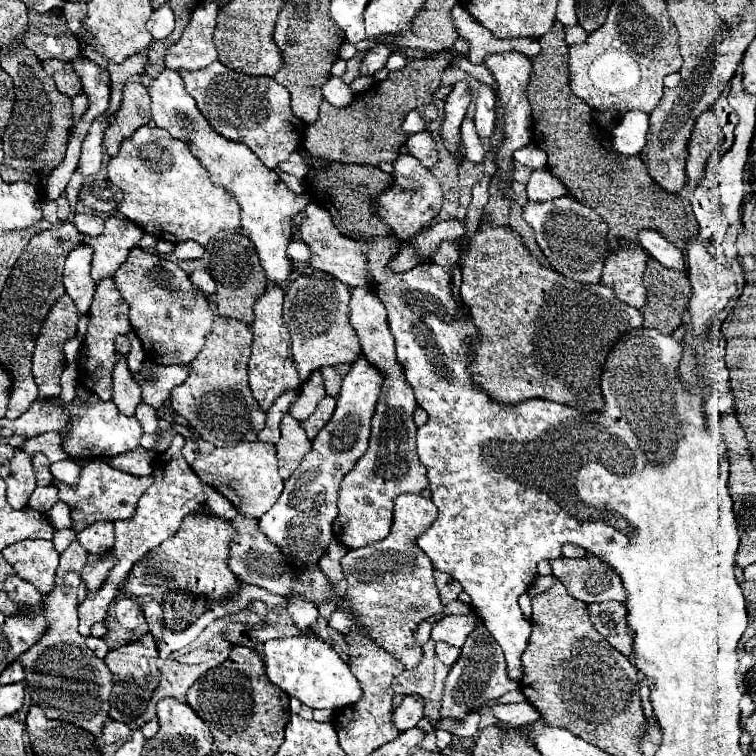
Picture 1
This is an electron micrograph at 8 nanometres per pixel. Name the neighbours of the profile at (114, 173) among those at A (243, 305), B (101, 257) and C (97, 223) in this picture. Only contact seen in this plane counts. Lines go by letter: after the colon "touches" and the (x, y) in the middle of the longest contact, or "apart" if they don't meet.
A: touches (218, 232)
B: touches (135, 224)
C: apart

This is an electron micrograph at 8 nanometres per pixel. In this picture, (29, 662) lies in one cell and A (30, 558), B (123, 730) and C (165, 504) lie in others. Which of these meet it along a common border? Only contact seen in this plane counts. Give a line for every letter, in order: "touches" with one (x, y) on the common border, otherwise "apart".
A: touches (55, 575)
B: touches (103, 728)
C: touches (78, 623)

